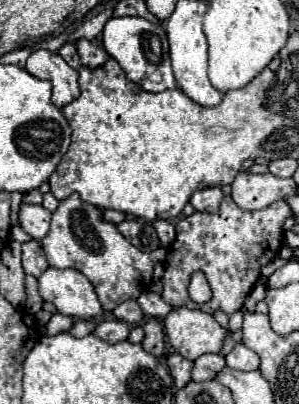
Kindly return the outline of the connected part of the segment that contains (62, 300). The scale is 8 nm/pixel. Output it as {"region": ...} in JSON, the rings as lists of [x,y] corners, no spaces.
{"region":[[[47,268],[39,276],[39,294],[65,316],[93,318],[103,312],[91,282],[73,268]]]}

